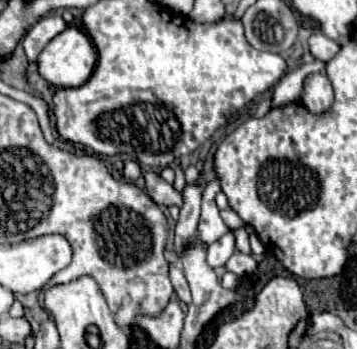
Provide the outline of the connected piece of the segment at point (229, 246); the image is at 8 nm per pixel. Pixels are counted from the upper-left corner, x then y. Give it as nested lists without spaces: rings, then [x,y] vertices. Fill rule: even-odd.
[[[227,232],[217,242],[207,246],[207,264],[211,268],[219,268],[231,258],[233,252],[235,252],[235,238],[233,238],[231,232]]]

